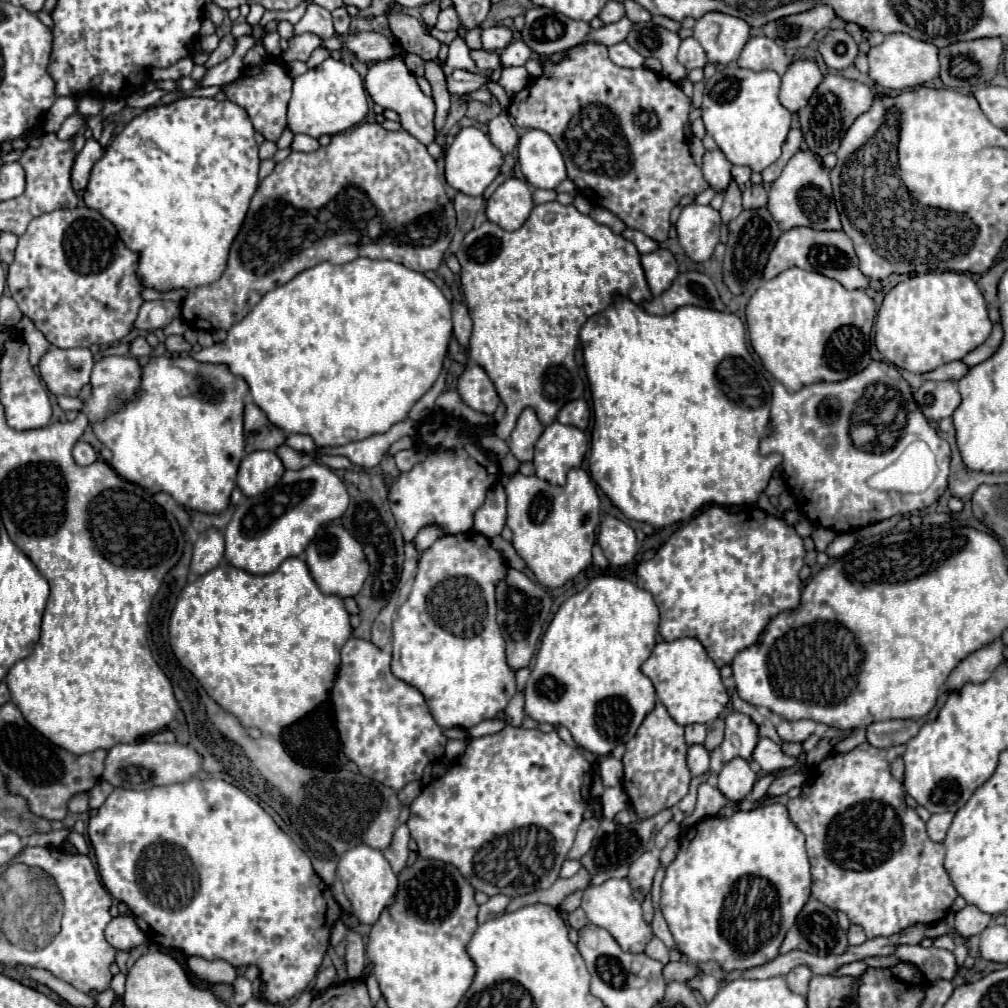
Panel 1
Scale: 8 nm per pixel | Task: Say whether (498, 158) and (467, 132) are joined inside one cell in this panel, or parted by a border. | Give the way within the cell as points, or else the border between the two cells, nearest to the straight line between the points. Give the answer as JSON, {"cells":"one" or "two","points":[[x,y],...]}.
{"cells":"one","points":[[484,144]]}

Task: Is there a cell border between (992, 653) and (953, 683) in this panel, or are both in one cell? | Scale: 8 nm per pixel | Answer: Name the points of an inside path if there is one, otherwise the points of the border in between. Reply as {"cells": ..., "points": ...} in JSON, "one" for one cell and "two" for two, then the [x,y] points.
{"cells":"one","points":[[972,671]]}

